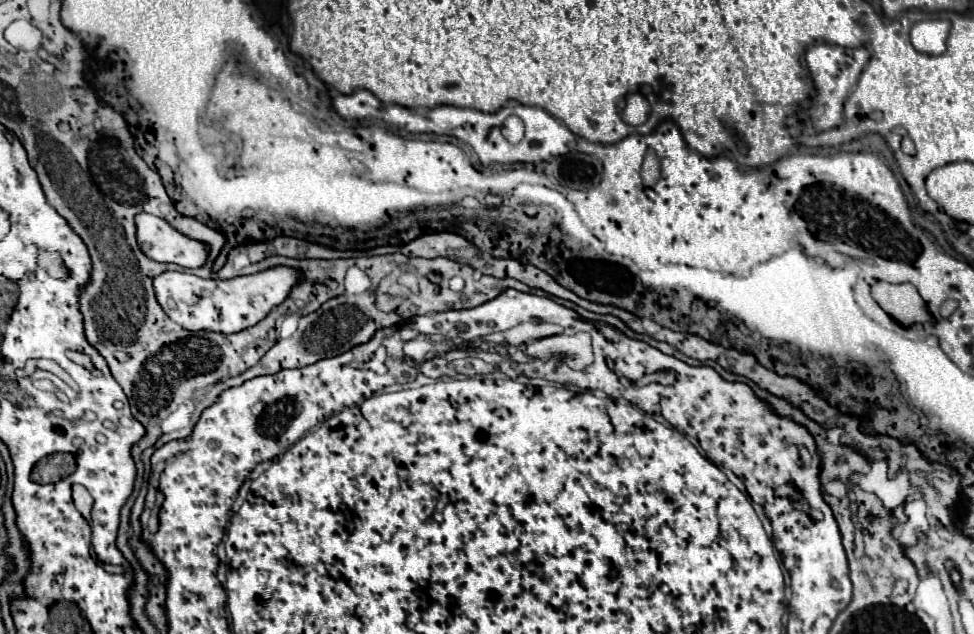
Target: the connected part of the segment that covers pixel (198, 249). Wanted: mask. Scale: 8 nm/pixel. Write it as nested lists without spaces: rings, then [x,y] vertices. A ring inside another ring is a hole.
[[[141,212],[135,218],[135,226],[137,244],[147,258],[165,264],[179,264],[183,268],[201,268],[205,264],[209,246],[183,236],[163,218]]]

